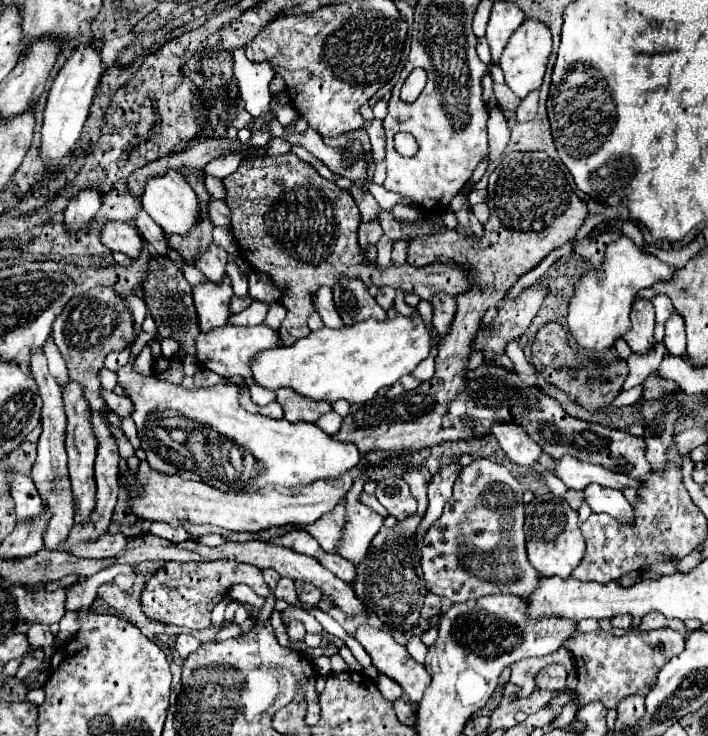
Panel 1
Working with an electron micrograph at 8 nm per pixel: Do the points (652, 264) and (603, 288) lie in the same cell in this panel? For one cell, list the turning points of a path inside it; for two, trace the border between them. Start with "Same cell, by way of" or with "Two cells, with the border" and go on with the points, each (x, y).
Same cell, by way of (622, 275)

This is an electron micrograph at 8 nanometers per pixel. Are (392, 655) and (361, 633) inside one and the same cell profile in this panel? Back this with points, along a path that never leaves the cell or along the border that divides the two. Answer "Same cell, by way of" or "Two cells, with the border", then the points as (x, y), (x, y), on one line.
Same cell, by way of (388, 645)

